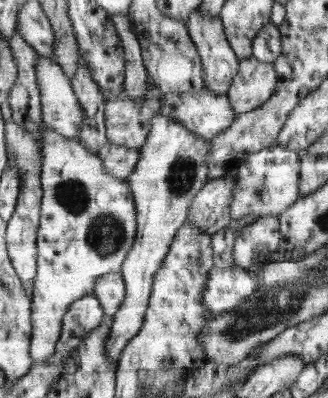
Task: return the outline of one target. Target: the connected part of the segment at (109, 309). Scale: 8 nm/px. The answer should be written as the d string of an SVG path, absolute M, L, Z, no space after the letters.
M122 272L101 277L96 282L94 294L100 299L102 308L104 308L104 318L101 323L111 326L115 314L126 300L127 290Z

